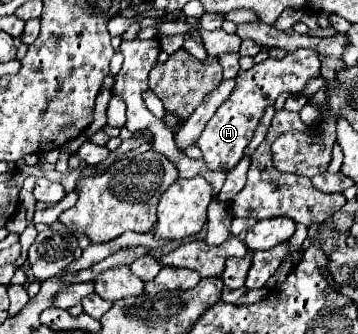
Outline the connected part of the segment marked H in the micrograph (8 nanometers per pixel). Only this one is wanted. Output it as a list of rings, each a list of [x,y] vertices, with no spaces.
[[[297,49],[295,53],[289,53],[285,59],[269,57],[261,63],[253,65],[249,71],[241,73],[235,93],[231,93],[229,101],[225,101],[217,109],[215,117],[205,125],[203,133],[195,141],[195,145],[203,153],[207,167],[211,171],[219,171],[221,167],[227,167],[231,171],[243,157],[245,147],[251,143],[265,107],[275,103],[275,99],[283,91],[291,91],[293,95],[301,93],[305,89],[307,81],[317,75],[319,75],[319,55],[313,49]]]

